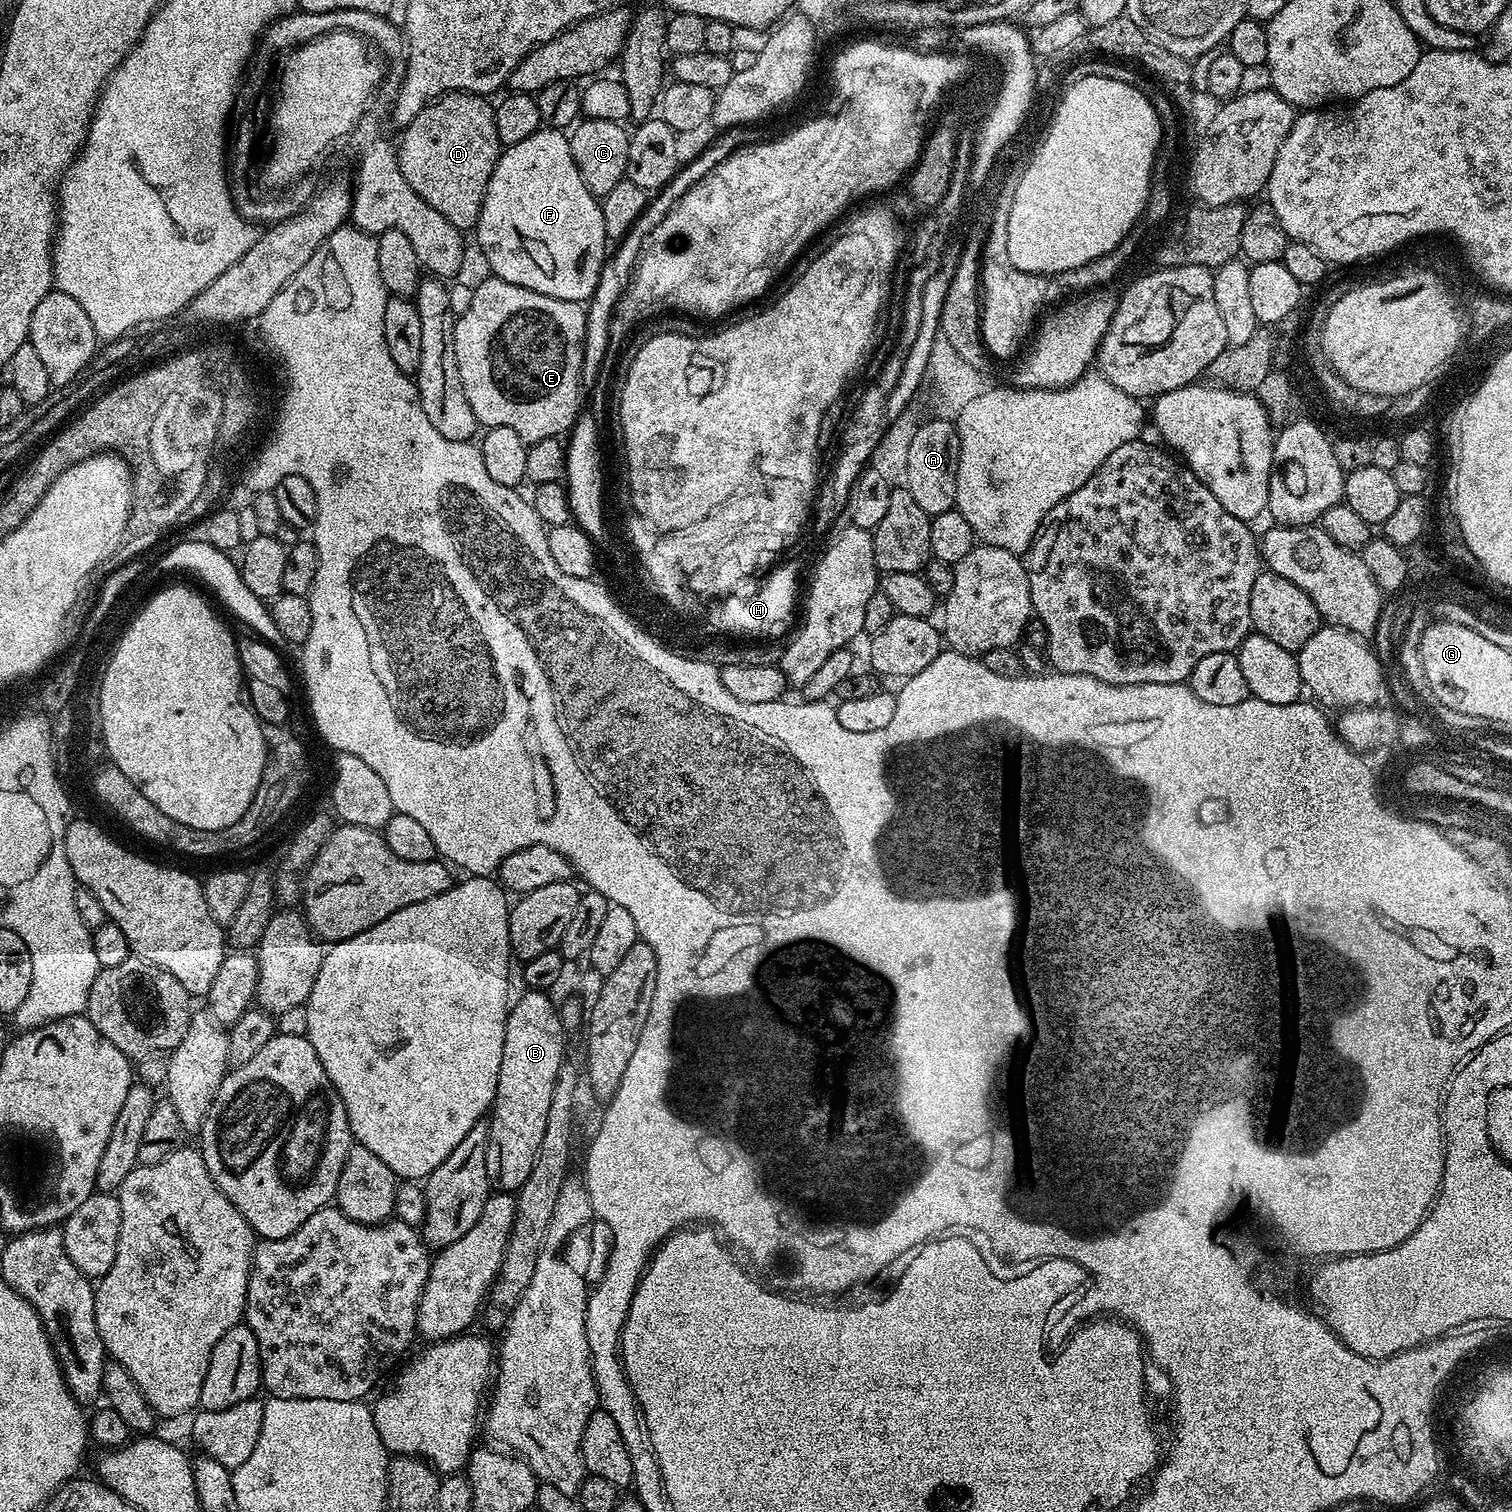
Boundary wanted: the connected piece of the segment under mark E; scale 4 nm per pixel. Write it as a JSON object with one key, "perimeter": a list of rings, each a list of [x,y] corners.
{"perimeter":[[[487,278],[472,290],[472,301],[466,309],[466,314],[457,316],[456,329],[454,330],[454,354],[458,358],[458,374],[462,378],[462,390],[466,390],[466,399],[470,401],[470,410],[474,410],[474,418],[477,425],[485,429],[497,428],[498,426],[510,426],[510,430],[518,433],[518,438],[526,445],[534,442],[542,442],[542,438],[551,436],[563,437],[572,430],[576,417],[582,411],[580,396],[580,371],[583,364],[584,335],[587,332],[587,314],[585,305],[578,300],[563,300],[562,298],[550,298],[546,294],[538,294],[534,290],[526,290],[522,286],[514,286],[505,280]]]}

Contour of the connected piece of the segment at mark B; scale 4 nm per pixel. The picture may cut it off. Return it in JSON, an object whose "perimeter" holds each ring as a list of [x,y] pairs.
{"perimeter":[[[546,992],[523,993],[515,997],[508,1009],[506,1038],[502,1042],[502,1066],[498,1070],[496,1097],[488,1120],[486,1174],[493,1189],[504,1194],[515,1193],[530,1178],[542,1134],[546,1131],[546,1114],[561,1066],[566,1062],[564,1039],[566,1033],[557,1005]]]}

